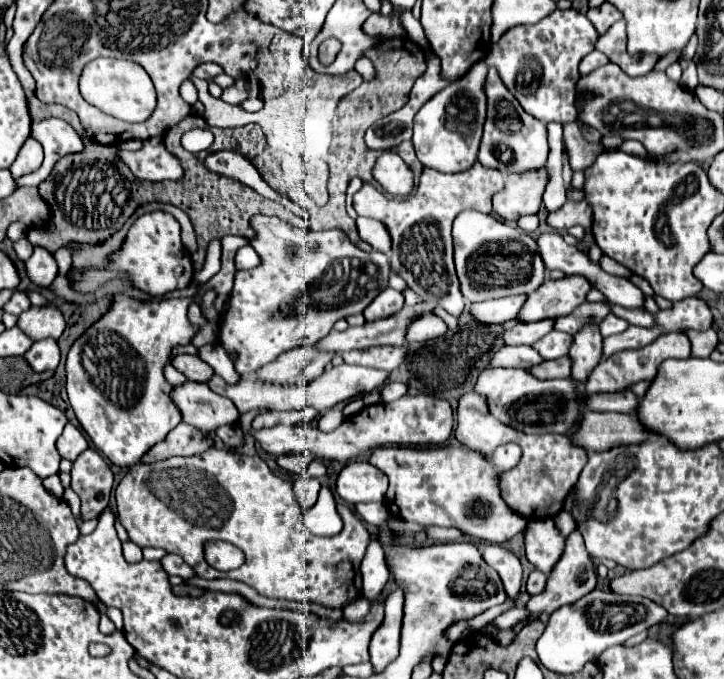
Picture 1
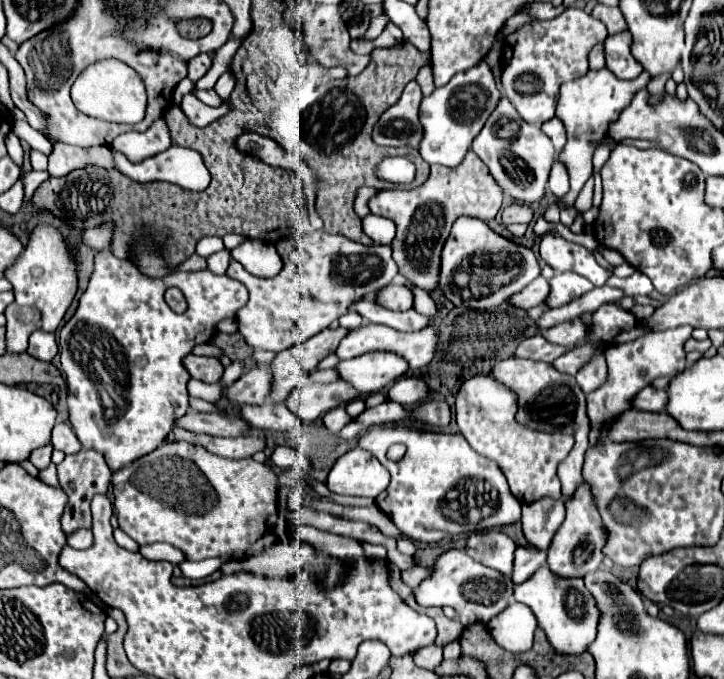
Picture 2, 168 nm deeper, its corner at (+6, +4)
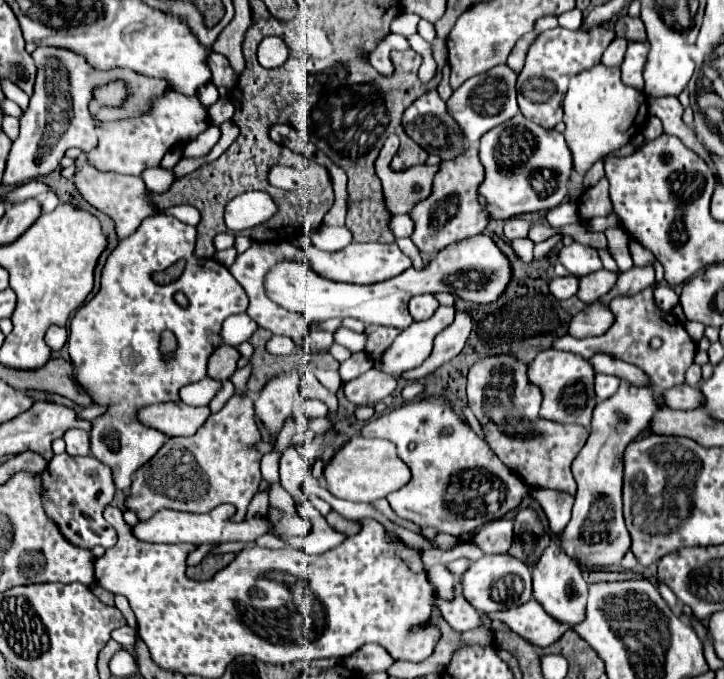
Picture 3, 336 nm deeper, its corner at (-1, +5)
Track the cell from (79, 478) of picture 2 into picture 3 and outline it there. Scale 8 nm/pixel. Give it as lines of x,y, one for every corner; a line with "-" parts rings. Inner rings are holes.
54,456
48,468
42,472
42,484
46,486
46,510
48,516
58,524
60,532
80,548
92,550
96,544
110,548
116,544
114,528
102,518
104,508
114,498
114,480
110,468
94,456

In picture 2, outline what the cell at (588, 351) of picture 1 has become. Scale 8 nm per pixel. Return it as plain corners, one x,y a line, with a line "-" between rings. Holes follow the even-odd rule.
603,355
595,357
595,361
591,361
591,365
585,365
575,377
577,377
577,383
583,389
583,393
591,393
591,391
599,389
607,381
605,357

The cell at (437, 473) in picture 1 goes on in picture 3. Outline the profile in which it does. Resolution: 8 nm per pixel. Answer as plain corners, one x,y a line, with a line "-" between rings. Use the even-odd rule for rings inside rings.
444,398
404,404
402,408
370,420
360,434
366,438
390,440
398,450
398,458
410,468
412,480
404,488
392,492
388,502
400,518
418,526
432,526
438,532
464,536
484,522
498,520
518,508
528,494
522,480
486,448
486,442
458,418
-
410,444
416,444
416,448
410,450

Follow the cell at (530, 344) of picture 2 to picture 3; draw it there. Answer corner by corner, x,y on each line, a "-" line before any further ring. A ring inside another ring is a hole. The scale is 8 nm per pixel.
646,288
634,296
620,296
614,298
610,302
610,312
614,312
616,320
614,324
608,328
606,334
596,336
596,338
572,338
572,336
560,336
554,340
552,348
554,350
564,350
564,352
574,352
582,358
590,358
596,352
606,352
614,358
626,360
638,368
642,368
650,380
654,382
656,388
672,388
684,382
684,372
686,368
692,364
694,354
696,354
696,344
694,340
686,334
686,330
682,328
682,324
670,314
670,312
662,312
652,298
652,288
-
650,338
662,338
662,348
660,350
650,350
648,342

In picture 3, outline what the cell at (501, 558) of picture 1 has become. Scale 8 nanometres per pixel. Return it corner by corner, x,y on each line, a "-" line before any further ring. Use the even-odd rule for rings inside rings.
494,520
484,524
474,532
470,540
464,540
462,544
466,542
476,544
484,554
508,554
510,544
514,542
512,520

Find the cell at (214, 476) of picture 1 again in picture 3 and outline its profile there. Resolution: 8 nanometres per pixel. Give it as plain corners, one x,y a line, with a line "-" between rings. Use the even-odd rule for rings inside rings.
234,394
232,400
206,424
188,438
168,438
166,444
134,474
126,508
136,512
138,520
150,520
162,508
202,514
220,504
234,504
234,522
248,518
248,506
262,482
260,458
256,450
248,450
260,440
254,420
254,398
250,394

